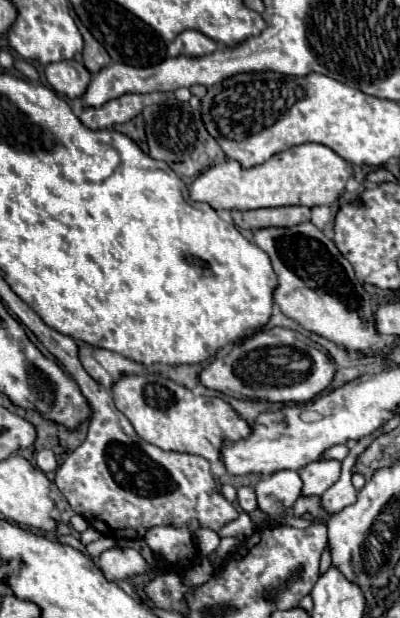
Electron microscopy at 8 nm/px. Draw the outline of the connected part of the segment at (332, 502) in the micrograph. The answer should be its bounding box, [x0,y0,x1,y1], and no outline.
[321,435,375,515]

